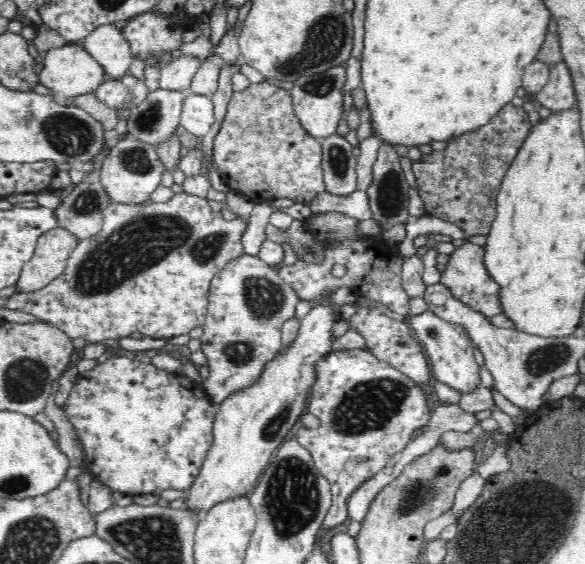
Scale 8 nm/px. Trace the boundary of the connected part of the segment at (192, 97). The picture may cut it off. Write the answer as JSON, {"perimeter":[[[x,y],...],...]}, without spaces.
{"perimeter":[[[188,92],[183,97],[180,125],[198,138],[205,136],[215,122],[214,106],[210,98]]]}

